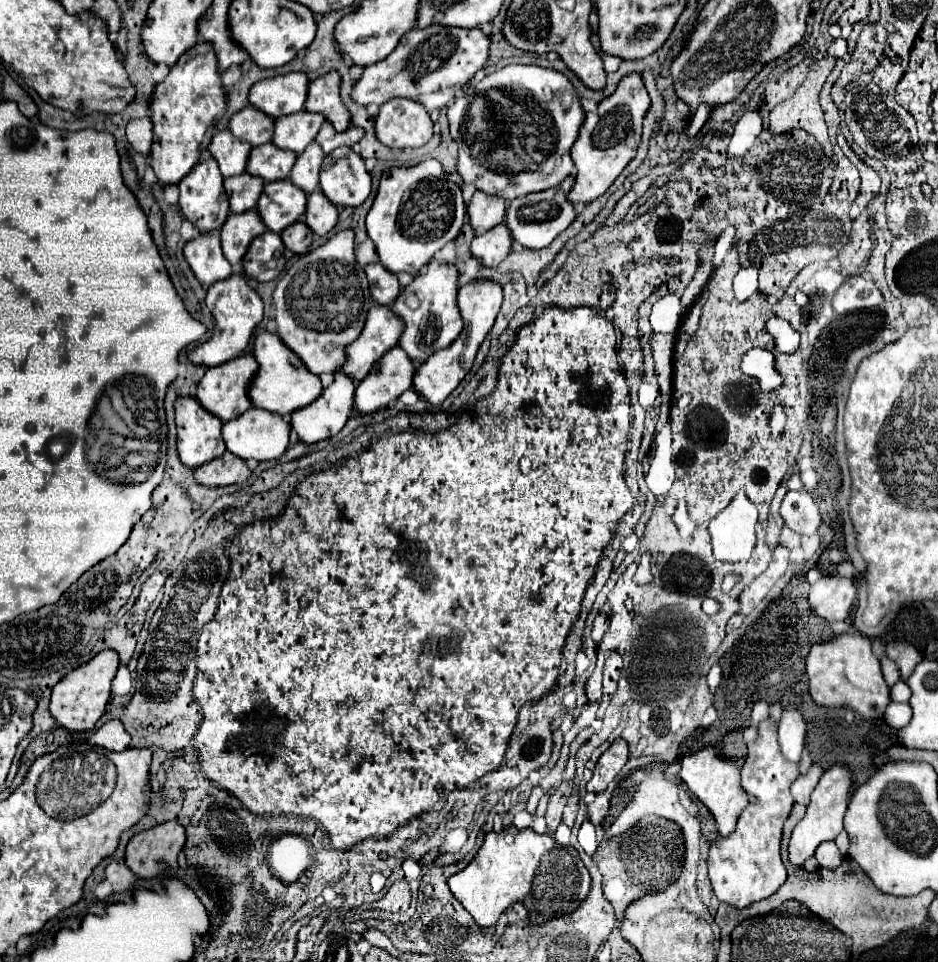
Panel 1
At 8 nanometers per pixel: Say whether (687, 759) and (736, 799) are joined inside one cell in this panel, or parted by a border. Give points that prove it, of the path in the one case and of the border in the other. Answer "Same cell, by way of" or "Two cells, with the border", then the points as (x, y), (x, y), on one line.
Same cell, by way of (714, 777)

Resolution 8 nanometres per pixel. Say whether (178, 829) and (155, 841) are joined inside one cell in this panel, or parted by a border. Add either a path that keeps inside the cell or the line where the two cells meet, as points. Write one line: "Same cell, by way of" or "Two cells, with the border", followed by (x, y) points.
Same cell, by way of (167, 839)

